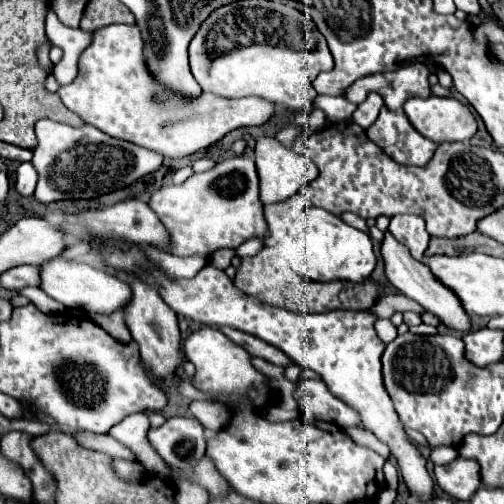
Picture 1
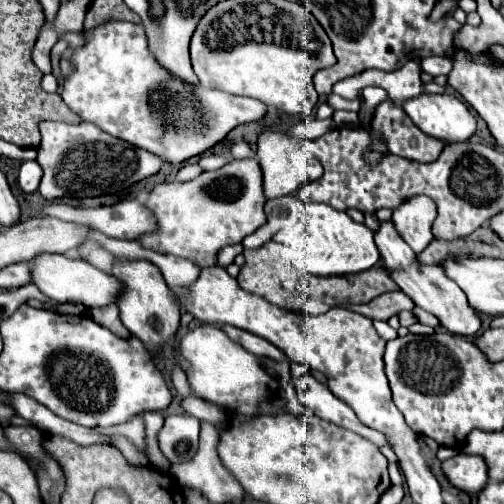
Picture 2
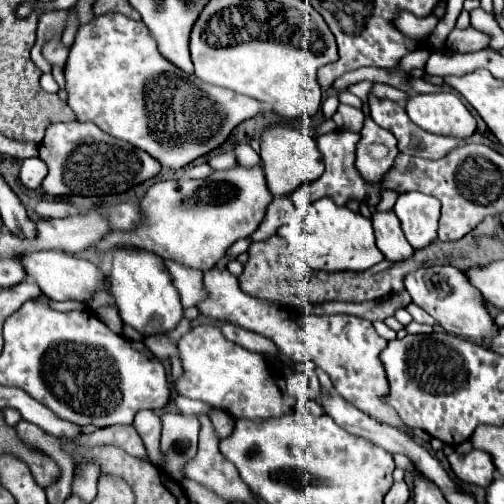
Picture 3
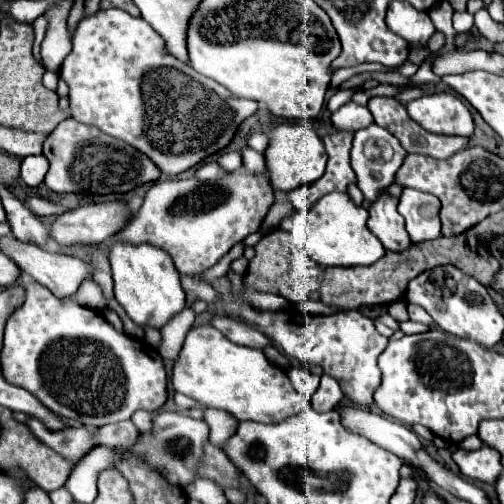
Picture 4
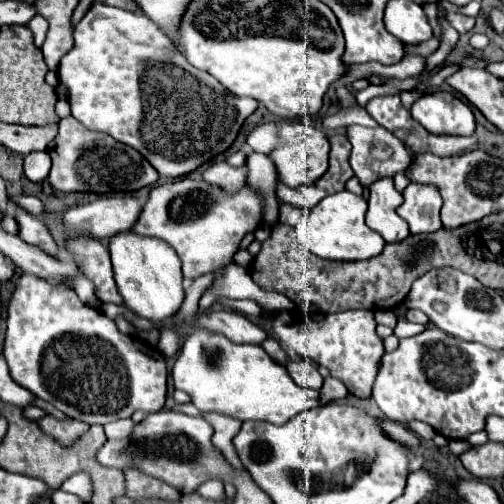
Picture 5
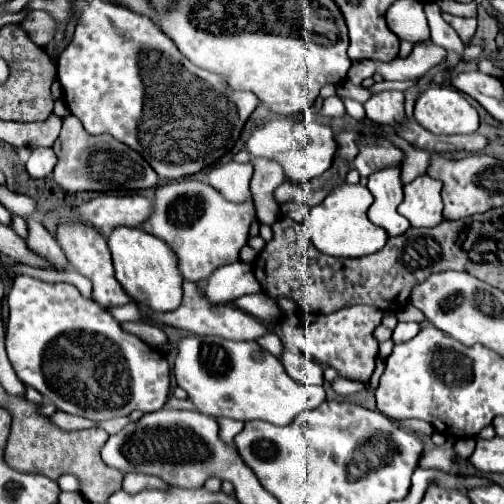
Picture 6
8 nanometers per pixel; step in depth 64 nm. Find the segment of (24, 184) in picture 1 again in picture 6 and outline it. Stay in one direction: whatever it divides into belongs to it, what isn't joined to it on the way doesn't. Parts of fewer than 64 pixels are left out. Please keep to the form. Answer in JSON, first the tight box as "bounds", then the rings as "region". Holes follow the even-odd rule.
{"bounds":[26,148,56,178],"region":[[[34,148],[26,160],[26,172],[32,178],[46,178],[56,164],[56,154],[52,148]]]}

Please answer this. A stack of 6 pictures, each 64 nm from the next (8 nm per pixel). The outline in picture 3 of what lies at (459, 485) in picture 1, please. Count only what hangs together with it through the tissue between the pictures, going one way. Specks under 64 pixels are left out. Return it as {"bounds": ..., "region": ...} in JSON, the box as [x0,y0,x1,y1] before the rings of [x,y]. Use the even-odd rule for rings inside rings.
{"bounds":[448,450,494,486],"region":[[[472,450],[468,454],[450,454],[448,456],[450,468],[462,484],[474,486],[488,486],[494,478],[494,464],[490,454],[482,450]]]}

